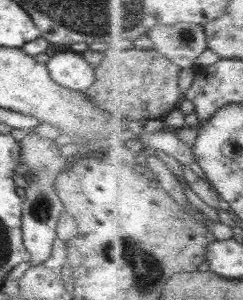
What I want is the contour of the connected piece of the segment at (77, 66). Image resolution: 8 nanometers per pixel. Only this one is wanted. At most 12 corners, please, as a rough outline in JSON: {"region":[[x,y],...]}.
{"region":[[55,52],[50,79],[71,91],[94,83],[93,69],[76,52]]}

